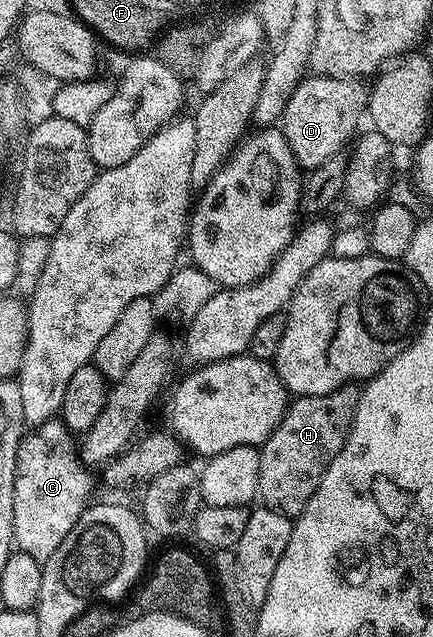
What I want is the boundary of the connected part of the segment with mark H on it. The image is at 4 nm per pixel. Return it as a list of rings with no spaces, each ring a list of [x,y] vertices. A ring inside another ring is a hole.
[[[351,382],[332,390],[332,394],[299,396],[289,401],[284,418],[276,430],[260,446],[260,478],[257,499],[261,507],[271,508],[285,516],[296,518],[308,506],[320,478],[332,466],[332,458],[340,454],[356,418],[356,406],[362,388]]]

